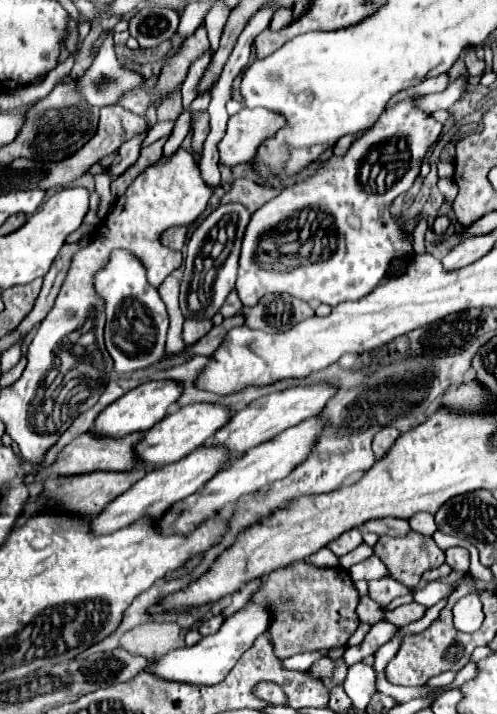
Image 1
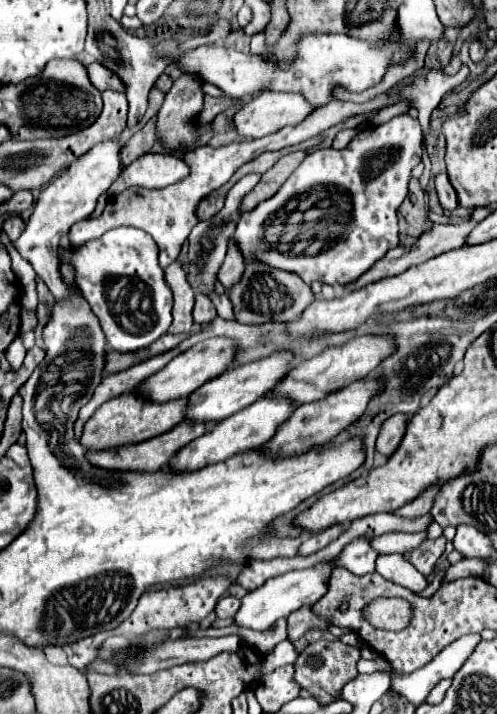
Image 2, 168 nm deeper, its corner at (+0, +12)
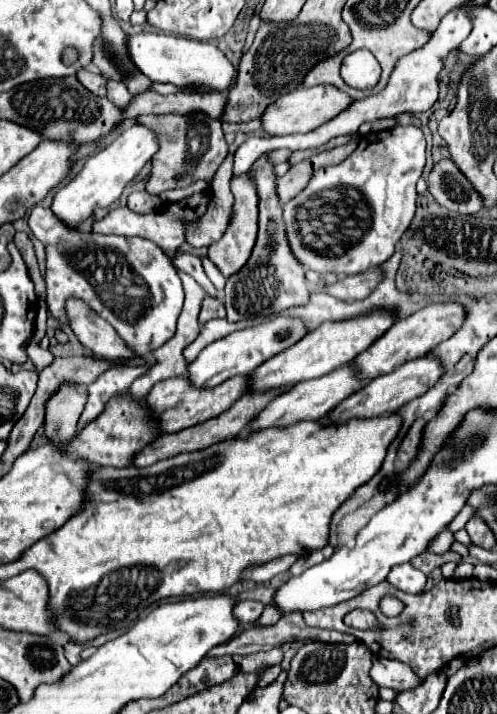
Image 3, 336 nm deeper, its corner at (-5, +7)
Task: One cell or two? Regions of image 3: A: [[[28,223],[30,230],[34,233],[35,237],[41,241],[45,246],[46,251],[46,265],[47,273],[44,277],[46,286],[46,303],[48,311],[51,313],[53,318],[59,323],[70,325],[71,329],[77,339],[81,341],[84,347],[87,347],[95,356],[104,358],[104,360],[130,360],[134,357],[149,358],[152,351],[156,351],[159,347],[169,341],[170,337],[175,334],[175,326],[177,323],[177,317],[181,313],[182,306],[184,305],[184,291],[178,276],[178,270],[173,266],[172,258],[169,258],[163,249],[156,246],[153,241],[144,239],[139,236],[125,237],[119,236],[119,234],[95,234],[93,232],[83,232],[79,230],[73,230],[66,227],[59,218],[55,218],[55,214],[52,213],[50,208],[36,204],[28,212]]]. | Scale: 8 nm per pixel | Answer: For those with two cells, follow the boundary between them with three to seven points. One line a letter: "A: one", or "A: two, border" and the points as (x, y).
A: two, border (68, 323), (63, 304), (71, 296), (82, 299), (110, 324), (136, 355)

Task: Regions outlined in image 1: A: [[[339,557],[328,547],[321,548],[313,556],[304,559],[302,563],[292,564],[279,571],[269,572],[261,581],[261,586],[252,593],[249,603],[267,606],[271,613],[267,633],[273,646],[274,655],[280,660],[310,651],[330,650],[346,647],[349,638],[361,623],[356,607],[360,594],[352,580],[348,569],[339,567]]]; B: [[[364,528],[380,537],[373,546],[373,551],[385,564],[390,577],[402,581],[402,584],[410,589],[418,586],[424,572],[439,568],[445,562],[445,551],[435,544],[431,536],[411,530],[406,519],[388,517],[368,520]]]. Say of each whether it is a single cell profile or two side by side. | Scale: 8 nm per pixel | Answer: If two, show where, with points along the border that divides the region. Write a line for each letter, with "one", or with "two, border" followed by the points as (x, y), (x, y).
A: two, border (303, 561), (308, 561), (321, 567), (338, 567)
B: two, border (410, 530), (401, 536), (382, 535), (380, 537)

